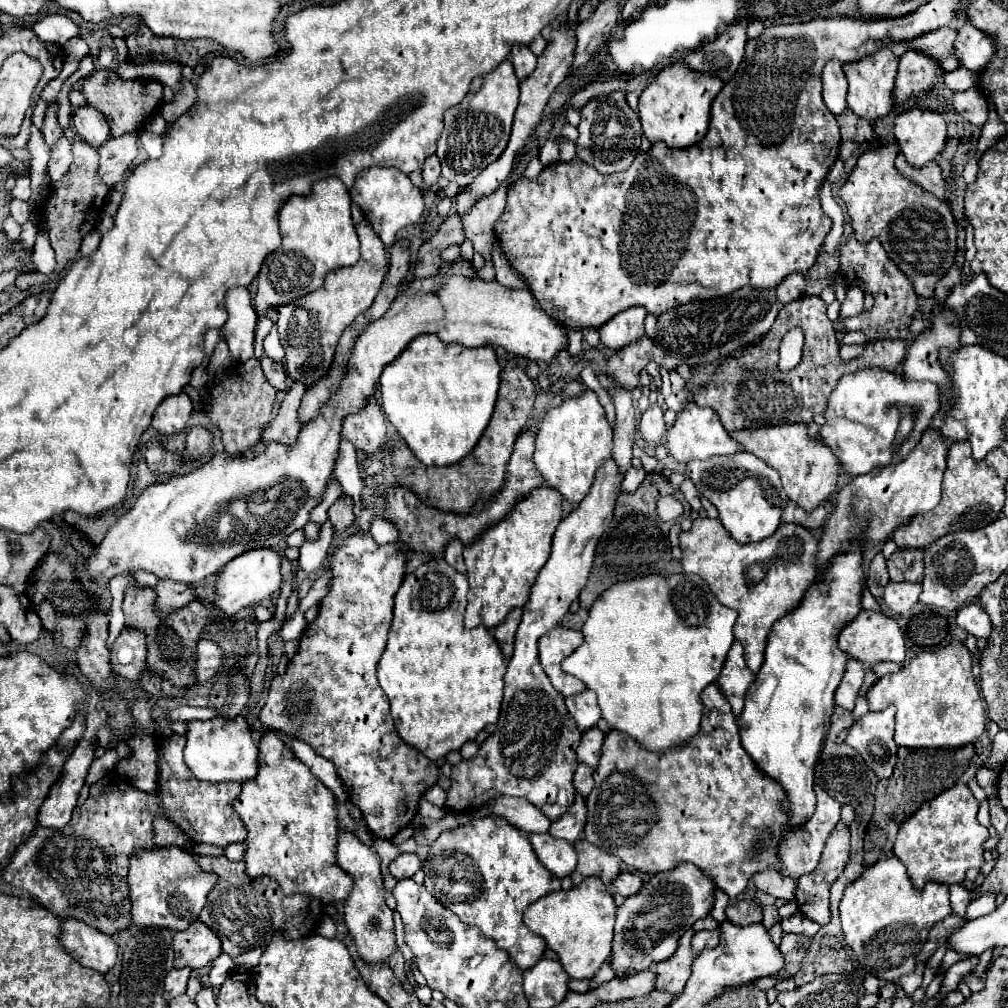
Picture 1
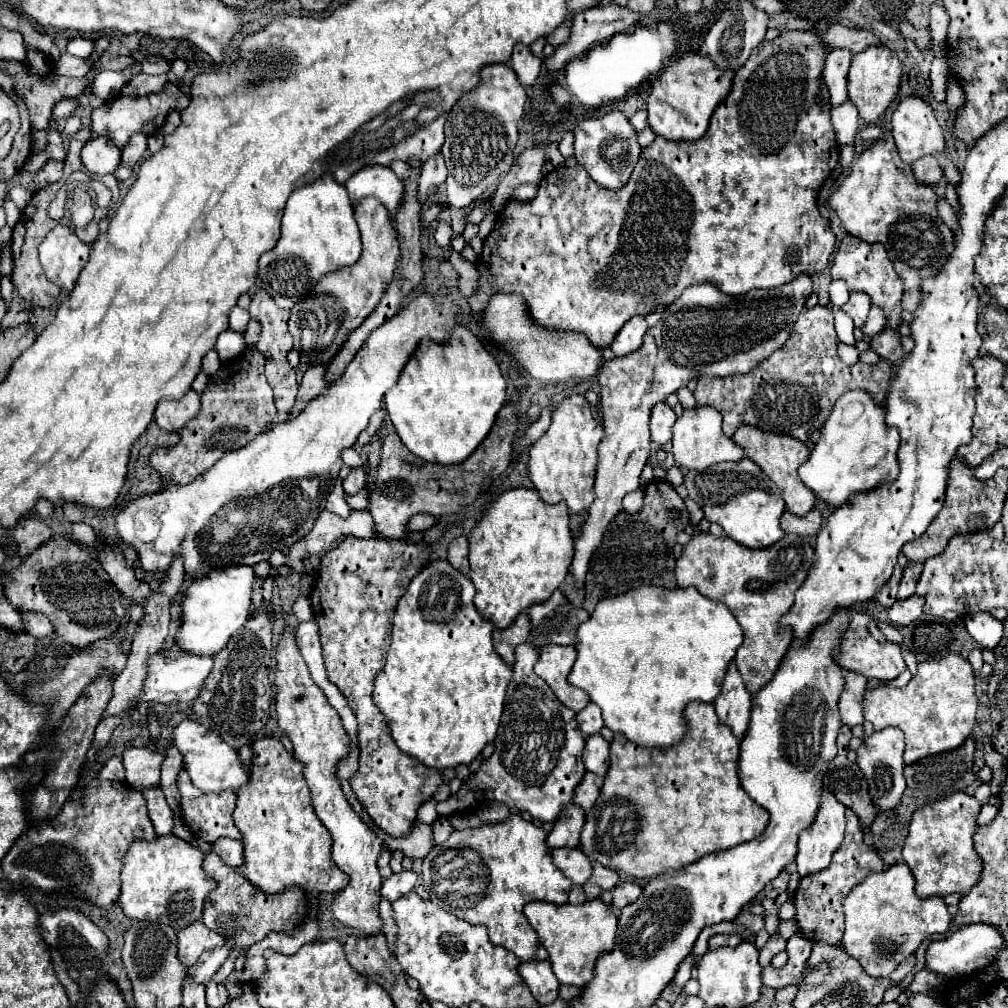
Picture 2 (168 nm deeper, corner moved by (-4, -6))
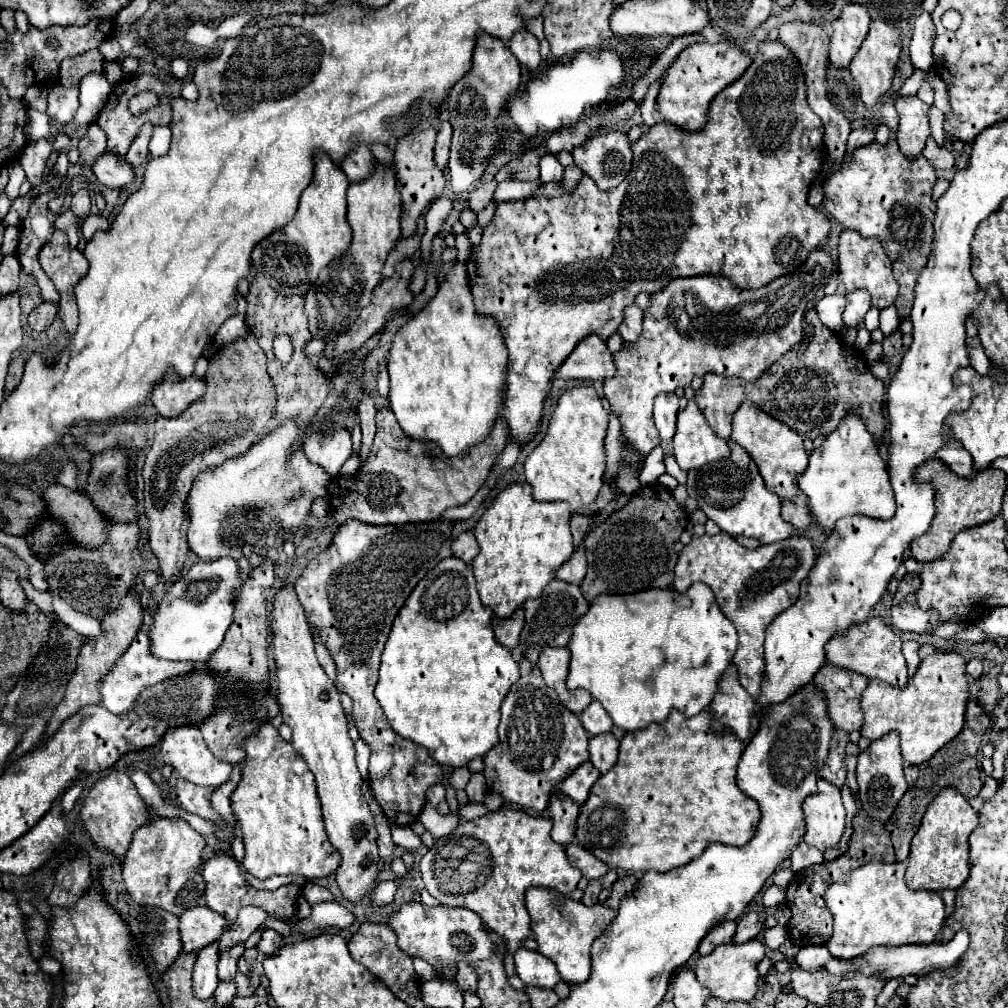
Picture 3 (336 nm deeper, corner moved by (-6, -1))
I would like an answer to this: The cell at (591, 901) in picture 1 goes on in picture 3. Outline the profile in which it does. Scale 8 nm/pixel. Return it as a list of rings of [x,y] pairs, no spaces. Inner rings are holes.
[[[530,887],[526,891],[526,909],[532,919],[534,939],[538,941],[538,951],[556,963],[562,981],[574,983],[574,985],[584,983],[590,975],[590,945],[612,923],[612,919],[616,917],[616,911],[602,903],[596,903],[590,907],[584,903],[576,903],[576,915],[570,917],[558,911],[556,907],[558,899],[560,899],[558,893],[552,889]],[[594,931],[600,931],[600,933],[596,935]]]

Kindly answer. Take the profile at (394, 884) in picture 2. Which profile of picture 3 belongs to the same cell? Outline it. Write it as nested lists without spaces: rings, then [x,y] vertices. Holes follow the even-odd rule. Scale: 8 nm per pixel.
[[[382,881],[378,887],[372,891],[372,901],[374,905],[390,905],[396,895],[396,883],[394,881]]]

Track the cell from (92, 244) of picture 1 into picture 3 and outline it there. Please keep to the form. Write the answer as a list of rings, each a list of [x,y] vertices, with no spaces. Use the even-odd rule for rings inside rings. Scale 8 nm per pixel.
[[[56,229],[50,241],[40,249],[38,261],[46,275],[52,279],[60,293],[58,315],[64,321],[68,333],[74,333],[78,325],[78,307],[74,299],[74,285],[88,271],[88,261],[78,247],[70,247],[66,233]]]

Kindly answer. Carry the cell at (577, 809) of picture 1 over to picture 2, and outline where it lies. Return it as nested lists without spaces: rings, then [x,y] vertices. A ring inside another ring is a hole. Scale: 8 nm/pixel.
[[[576,804],[564,806],[560,816],[554,822],[552,832],[548,834],[548,846],[554,848],[576,848],[580,844],[580,832],[584,826],[584,810]]]

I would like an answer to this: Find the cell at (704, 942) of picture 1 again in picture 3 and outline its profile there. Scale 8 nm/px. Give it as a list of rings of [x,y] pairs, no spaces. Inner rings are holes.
[[[748,913],[748,915],[744,915],[744,917],[738,919],[736,937],[732,937],[732,943],[734,945],[742,945],[742,943],[754,939],[762,929],[764,929],[764,923],[758,917],[758,913]]]

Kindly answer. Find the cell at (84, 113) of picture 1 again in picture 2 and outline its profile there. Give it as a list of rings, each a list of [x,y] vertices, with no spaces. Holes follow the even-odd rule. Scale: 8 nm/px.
[[[92,138],[82,148],[82,164],[98,176],[114,174],[120,164],[120,150],[108,138]]]

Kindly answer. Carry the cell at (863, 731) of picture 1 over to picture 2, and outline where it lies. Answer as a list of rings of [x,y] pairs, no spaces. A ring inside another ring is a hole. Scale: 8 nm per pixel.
[[[886,728],[880,732],[874,732],[870,738],[864,738],[864,744],[856,750],[858,758],[856,764],[862,770],[866,782],[868,782],[868,790],[870,790],[870,800],[872,804],[878,808],[878,812],[886,812],[892,810],[894,806],[898,806],[902,792],[906,788],[902,770],[904,770],[904,734],[900,728]]]

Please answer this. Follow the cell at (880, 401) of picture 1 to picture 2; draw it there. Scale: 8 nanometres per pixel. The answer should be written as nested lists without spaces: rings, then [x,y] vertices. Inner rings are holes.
[[[852,390],[838,398],[830,418],[820,430],[818,444],[798,470],[800,480],[814,492],[818,502],[836,510],[852,494],[862,494],[880,488],[884,482],[894,482],[894,478],[888,476],[898,474],[896,450],[900,438],[896,430],[886,428],[884,416],[884,406],[874,404],[864,390]]]

